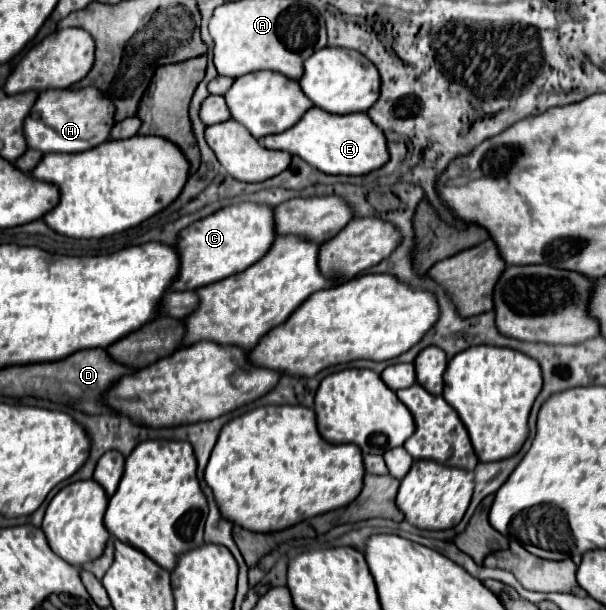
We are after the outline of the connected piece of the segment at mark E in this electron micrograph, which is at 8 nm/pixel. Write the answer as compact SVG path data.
M314 106L302 116L298 124L280 134L270 134L262 142L270 150L284 150L294 156L300 156L302 160L306 160L308 164L326 174L348 174L348 176L368 174L372 170L382 168L390 160L386 136L368 118L366 112L340 116L324 112L322 108Z

